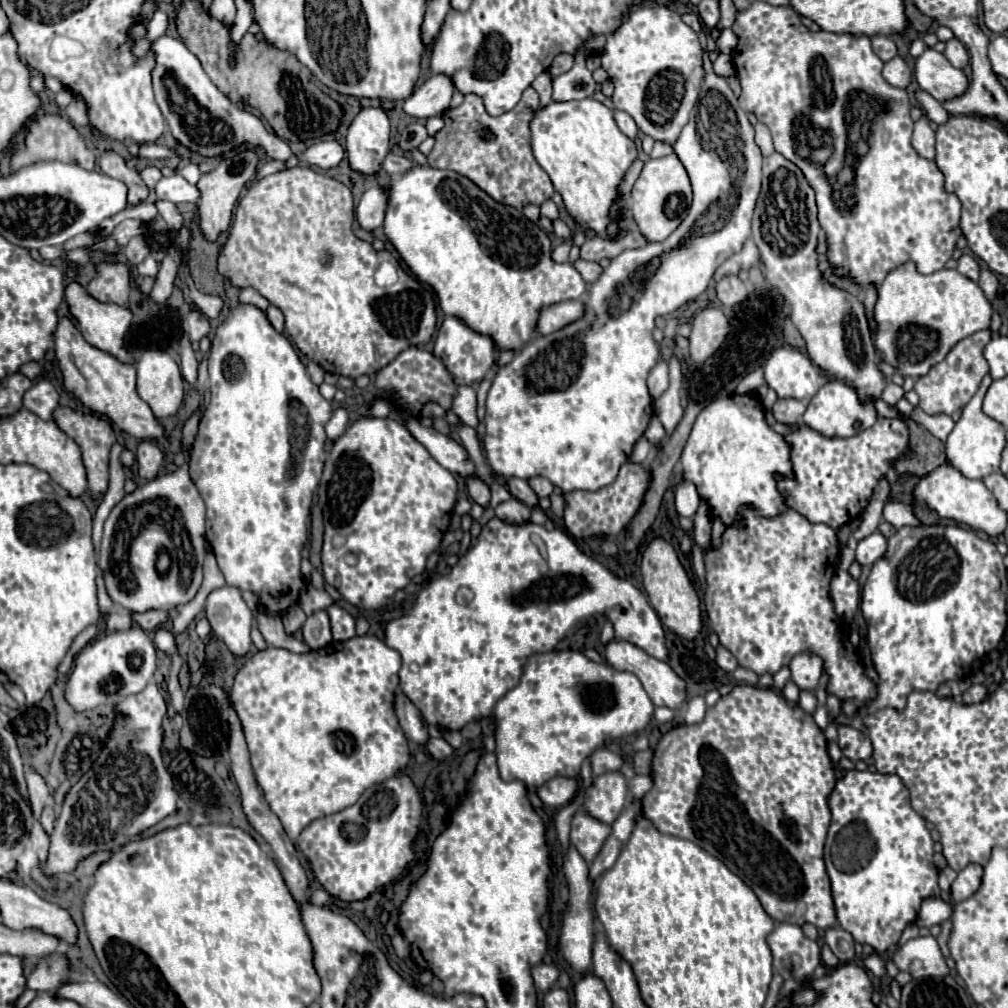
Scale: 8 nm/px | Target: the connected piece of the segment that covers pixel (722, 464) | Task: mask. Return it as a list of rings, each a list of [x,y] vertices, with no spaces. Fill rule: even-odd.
[[[732,395],[716,399],[700,411],[680,461],[684,479],[696,483],[712,515],[720,515],[724,525],[730,525],[734,523],[738,505],[744,503],[764,517],[774,517],[788,509],[772,479],[774,473],[792,473],[788,453],[784,437],[768,427],[758,395]]]

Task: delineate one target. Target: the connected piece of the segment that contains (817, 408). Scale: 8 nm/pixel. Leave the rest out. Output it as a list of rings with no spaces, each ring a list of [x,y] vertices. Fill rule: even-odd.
[[[826,381],[824,387],[814,395],[810,401],[806,413],[804,413],[804,423],[816,431],[820,431],[826,437],[852,437],[868,427],[874,425],[878,419],[876,407],[870,401],[860,401],[858,393],[854,387],[842,383],[842,381]]]

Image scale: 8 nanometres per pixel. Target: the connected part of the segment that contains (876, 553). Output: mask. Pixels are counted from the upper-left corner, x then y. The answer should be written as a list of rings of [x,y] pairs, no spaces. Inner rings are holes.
[[[874,531],[872,535],[858,541],[856,561],[860,565],[874,565],[878,559],[882,559],[882,555],[886,555],[886,547],[888,547],[888,539],[880,531]]]

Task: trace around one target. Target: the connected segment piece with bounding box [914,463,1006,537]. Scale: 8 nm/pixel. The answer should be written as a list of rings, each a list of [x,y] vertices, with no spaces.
[[[942,465],[934,469],[930,475],[918,481],[914,489],[914,499],[920,503],[926,503],[930,509],[934,509],[944,519],[954,519],[958,523],[964,523],[972,529],[980,529],[988,533],[990,537],[996,537],[1004,533],[1006,529],[1006,511],[998,507],[998,501],[988,491],[988,487],[980,479],[968,479],[952,465]]]

